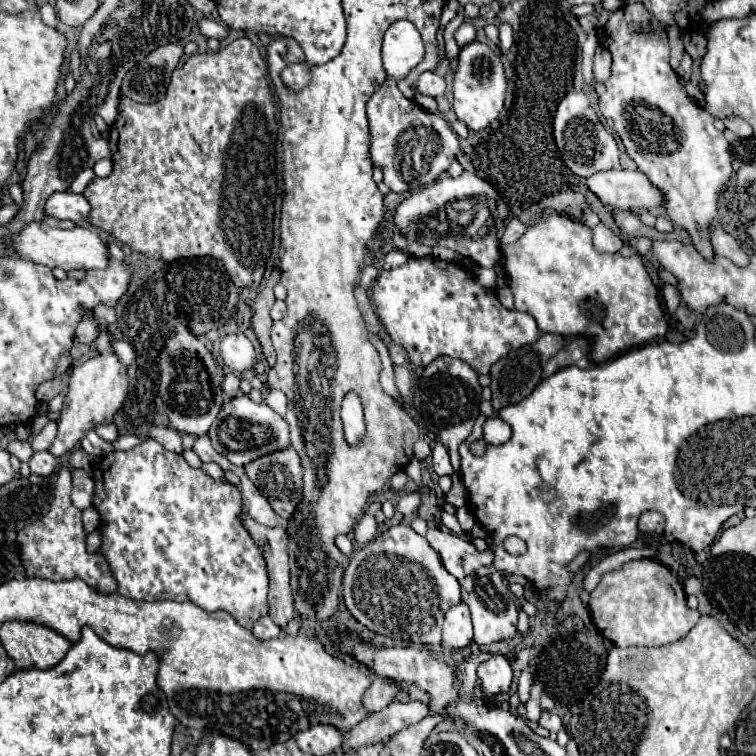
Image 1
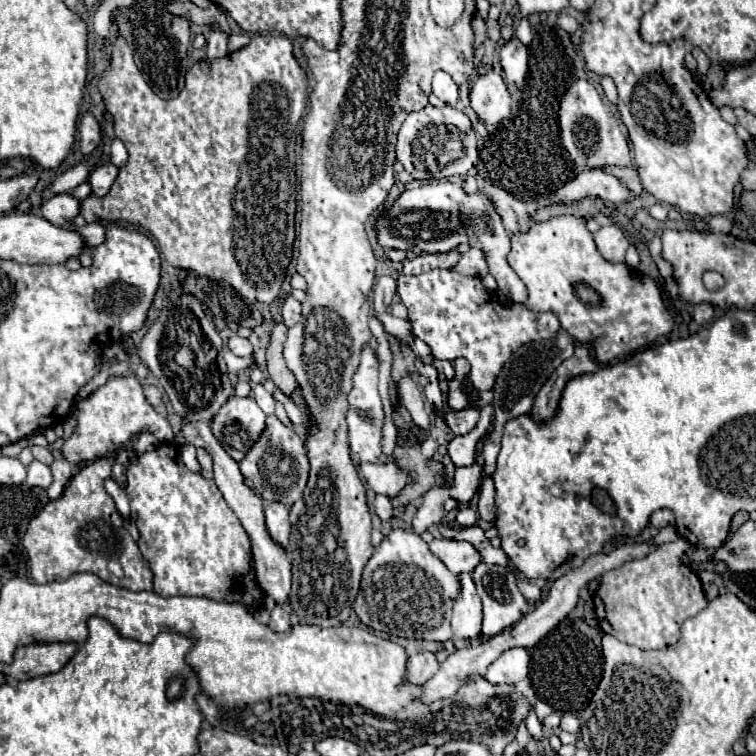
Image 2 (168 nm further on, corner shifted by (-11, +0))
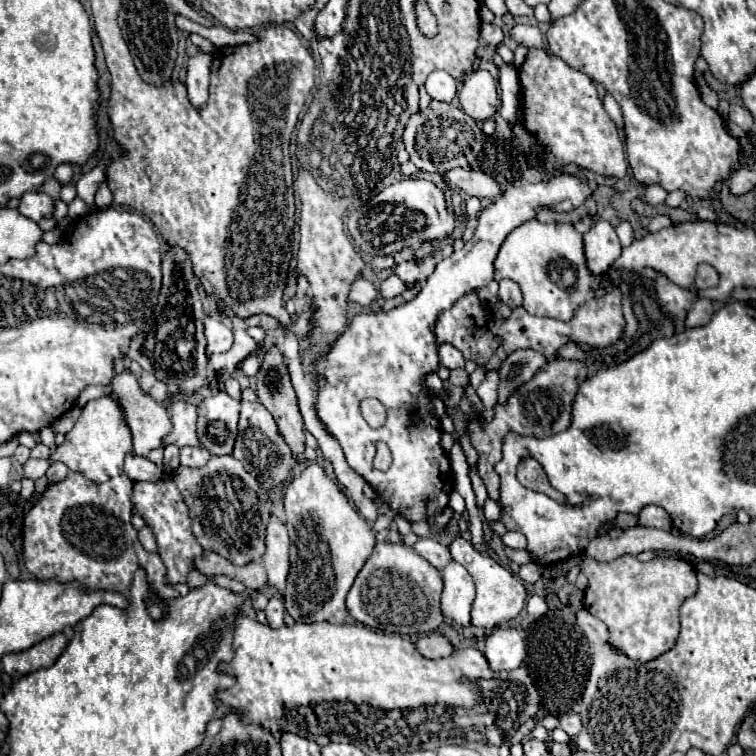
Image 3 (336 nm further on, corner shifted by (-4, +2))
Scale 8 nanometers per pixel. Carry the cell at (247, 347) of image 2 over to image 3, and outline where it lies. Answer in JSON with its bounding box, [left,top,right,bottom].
[204,315,232,353]

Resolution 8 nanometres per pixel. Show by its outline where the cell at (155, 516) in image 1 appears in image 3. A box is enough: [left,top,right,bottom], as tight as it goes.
[134,477,204,583]

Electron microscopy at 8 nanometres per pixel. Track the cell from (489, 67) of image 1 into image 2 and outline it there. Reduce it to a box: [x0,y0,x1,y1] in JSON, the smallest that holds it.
[469,71,511,125]

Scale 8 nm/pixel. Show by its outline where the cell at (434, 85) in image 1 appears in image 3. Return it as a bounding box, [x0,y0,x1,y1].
[426,71,456,103]

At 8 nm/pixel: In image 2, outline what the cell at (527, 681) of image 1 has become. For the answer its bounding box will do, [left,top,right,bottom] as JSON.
[525,707,543,739]

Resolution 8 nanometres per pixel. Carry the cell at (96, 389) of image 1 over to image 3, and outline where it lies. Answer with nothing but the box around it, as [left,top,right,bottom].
[50,397,132,483]

